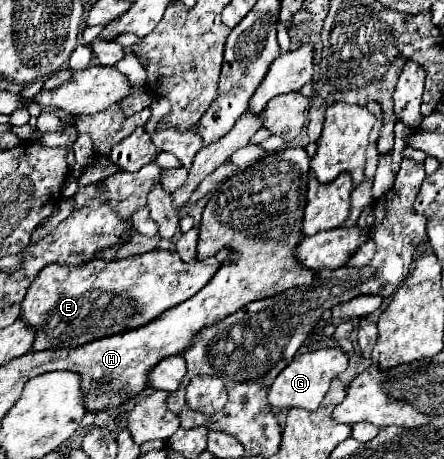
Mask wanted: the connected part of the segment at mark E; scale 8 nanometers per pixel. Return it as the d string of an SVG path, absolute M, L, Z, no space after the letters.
M154 250L112 262L96 258L76 268L58 264L44 266L30 284L20 314L20 318L36 332L32 350L76 348L104 336L140 328L158 318L164 310L178 306L200 292L226 258L228 250L222 250L206 260L186 264L176 252Z

